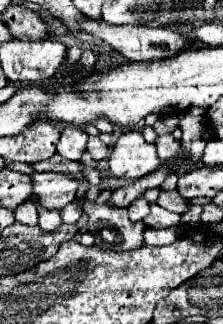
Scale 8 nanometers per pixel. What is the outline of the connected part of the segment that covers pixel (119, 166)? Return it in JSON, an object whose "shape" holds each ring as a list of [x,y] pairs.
{"shape":[[[124,133],[108,159],[110,173],[120,179],[140,179],[160,167],[156,145],[144,141],[142,133]]]}

